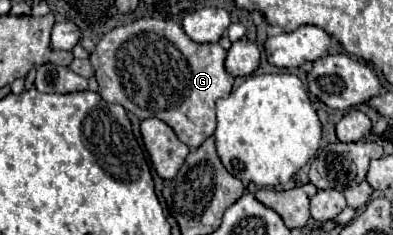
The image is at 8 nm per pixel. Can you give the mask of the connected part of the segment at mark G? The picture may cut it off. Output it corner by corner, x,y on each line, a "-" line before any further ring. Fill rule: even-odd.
141,18
107,32
97,42
97,48
89,60
99,82
99,94
107,102
117,102
139,118
155,116
163,120
187,146
197,148
215,132
215,102
219,98
227,98
233,88
233,76
225,70
225,56
227,52
219,44
193,42
173,20

